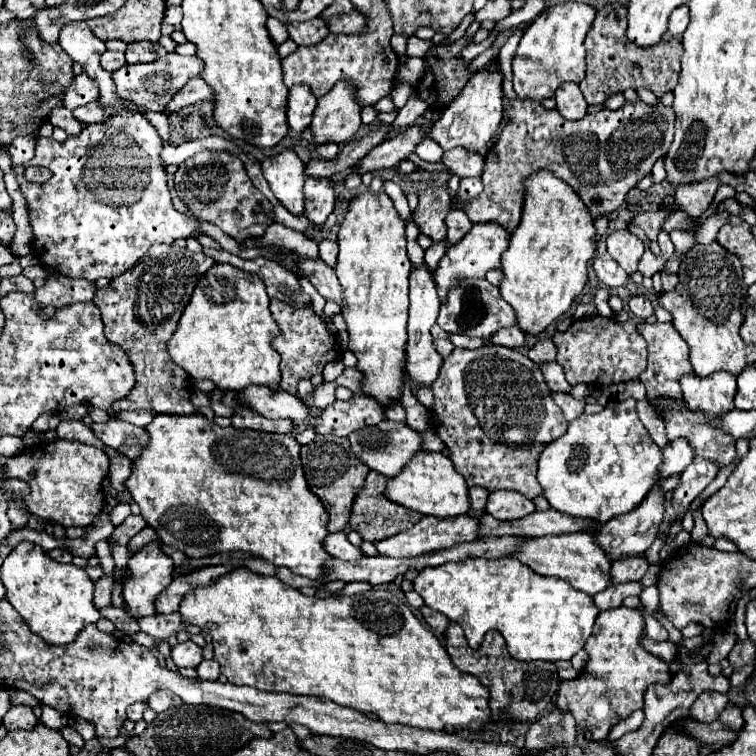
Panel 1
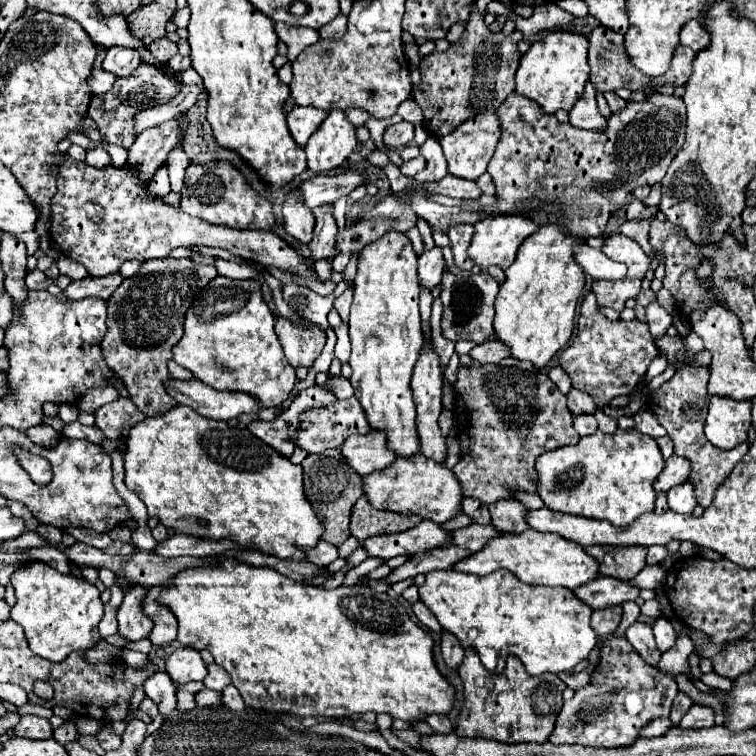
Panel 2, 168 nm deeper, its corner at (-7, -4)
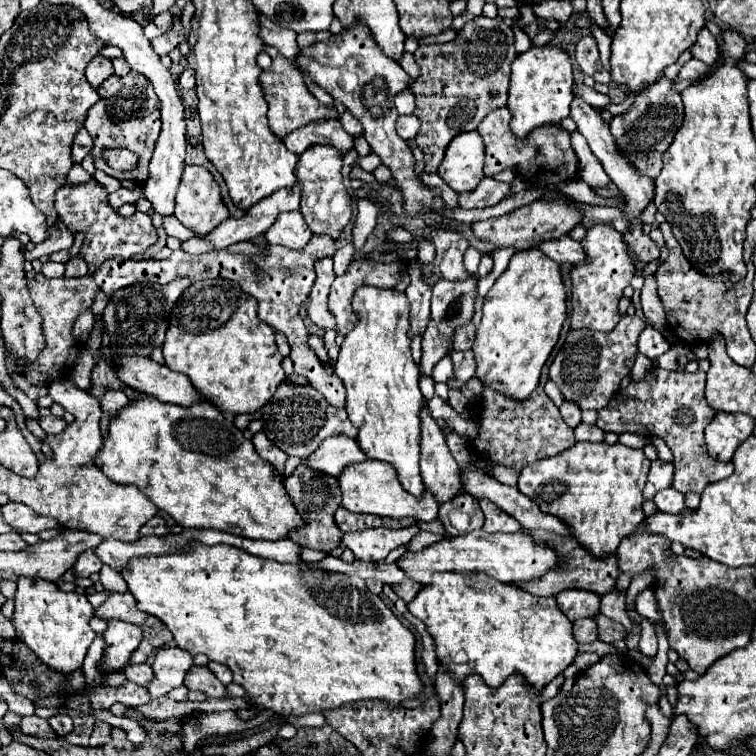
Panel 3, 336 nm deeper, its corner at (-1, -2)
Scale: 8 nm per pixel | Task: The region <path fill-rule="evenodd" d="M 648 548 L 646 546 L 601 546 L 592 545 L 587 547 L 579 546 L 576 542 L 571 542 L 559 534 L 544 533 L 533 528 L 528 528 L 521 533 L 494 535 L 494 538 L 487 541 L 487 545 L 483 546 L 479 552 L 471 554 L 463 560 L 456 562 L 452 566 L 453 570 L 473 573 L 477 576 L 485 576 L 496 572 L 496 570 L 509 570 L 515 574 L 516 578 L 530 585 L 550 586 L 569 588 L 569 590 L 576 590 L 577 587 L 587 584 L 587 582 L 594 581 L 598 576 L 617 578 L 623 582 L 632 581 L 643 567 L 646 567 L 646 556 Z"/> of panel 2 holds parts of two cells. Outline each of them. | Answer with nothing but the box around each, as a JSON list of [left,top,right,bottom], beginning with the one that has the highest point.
[[452,528,598,588],[584,546,646,581]]

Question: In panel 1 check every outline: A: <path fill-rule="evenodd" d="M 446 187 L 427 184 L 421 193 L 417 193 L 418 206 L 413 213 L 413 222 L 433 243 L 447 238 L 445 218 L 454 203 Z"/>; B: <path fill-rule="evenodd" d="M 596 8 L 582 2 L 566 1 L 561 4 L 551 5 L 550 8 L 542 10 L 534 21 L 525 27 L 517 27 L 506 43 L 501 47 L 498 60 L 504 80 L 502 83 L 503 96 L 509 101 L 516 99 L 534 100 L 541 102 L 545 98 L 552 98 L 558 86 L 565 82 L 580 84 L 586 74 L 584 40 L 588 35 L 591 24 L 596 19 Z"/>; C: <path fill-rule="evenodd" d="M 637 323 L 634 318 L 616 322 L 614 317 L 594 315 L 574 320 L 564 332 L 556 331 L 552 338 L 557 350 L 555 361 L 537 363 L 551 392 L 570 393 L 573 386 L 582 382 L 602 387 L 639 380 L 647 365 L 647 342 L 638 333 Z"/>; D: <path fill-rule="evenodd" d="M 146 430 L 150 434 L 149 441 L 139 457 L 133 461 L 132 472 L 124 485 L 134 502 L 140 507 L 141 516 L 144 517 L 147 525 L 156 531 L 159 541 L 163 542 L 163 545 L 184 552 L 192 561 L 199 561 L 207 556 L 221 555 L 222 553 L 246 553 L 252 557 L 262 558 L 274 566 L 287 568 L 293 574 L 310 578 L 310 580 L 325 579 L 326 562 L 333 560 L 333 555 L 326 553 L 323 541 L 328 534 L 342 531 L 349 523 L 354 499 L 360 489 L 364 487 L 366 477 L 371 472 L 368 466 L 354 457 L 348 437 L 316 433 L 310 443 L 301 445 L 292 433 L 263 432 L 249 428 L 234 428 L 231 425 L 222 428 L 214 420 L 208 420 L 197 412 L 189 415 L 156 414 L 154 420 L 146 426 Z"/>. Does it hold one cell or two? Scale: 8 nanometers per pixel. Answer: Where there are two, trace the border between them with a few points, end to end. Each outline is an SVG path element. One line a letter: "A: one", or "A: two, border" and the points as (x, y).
A: one
B: two, border (525, 27), (511, 61), (513, 74), (512, 88), (517, 98)
C: two, border (555, 360), (562, 368), (565, 379), (572, 386)
D: two, border (302, 445), (299, 455), (307, 486), (329, 514), (326, 528), (331, 532)

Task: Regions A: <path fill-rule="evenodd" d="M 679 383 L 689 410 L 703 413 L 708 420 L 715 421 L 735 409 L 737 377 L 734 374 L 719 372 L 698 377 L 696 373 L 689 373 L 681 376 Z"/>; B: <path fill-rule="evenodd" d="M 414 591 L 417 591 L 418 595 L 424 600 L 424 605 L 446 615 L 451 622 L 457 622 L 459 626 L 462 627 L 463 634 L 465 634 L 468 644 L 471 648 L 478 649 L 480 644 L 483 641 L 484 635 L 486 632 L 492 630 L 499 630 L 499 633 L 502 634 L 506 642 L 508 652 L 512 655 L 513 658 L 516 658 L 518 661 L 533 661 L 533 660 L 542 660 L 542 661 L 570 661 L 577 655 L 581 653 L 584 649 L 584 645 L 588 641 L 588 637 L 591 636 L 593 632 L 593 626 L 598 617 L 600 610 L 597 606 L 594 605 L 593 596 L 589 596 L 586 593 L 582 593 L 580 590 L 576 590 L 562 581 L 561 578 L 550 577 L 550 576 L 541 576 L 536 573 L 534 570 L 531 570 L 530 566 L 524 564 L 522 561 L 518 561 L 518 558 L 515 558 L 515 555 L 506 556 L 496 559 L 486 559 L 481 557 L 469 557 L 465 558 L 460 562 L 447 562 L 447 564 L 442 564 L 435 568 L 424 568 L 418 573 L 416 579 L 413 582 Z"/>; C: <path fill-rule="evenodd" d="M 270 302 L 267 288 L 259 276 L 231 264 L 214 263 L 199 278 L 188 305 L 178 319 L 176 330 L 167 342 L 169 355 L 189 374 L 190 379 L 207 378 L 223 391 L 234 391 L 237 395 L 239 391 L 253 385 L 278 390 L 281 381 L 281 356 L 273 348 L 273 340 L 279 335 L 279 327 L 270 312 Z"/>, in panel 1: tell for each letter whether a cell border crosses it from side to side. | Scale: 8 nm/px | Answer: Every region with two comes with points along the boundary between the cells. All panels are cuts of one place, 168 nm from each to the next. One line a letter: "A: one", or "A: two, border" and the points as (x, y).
A: one
B: one
C: one

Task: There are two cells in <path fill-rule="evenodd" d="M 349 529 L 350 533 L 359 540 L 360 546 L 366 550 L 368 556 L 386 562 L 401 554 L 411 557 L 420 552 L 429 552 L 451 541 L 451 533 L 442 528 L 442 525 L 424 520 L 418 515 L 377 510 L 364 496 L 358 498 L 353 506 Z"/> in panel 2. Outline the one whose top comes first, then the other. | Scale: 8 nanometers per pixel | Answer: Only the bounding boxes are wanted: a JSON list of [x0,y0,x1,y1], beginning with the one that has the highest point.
[[349,496,424,542],[360,520,451,562]]

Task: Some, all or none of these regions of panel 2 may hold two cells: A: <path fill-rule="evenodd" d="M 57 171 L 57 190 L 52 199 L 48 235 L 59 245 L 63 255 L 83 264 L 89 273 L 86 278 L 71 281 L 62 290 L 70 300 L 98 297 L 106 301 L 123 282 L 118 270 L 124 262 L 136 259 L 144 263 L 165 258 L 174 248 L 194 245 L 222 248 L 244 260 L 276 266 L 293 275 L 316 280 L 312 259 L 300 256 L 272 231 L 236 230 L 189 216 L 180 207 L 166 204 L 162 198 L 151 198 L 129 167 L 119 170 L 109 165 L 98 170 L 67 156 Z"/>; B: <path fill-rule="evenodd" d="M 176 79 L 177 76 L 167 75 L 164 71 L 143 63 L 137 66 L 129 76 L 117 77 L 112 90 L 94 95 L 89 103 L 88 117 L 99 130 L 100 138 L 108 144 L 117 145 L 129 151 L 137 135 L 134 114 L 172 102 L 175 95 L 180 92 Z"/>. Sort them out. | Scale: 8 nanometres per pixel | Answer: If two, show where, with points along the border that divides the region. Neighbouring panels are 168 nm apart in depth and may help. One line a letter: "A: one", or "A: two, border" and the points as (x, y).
A: two, border (117, 272), (111, 272), (102, 276), (89, 275)
B: one

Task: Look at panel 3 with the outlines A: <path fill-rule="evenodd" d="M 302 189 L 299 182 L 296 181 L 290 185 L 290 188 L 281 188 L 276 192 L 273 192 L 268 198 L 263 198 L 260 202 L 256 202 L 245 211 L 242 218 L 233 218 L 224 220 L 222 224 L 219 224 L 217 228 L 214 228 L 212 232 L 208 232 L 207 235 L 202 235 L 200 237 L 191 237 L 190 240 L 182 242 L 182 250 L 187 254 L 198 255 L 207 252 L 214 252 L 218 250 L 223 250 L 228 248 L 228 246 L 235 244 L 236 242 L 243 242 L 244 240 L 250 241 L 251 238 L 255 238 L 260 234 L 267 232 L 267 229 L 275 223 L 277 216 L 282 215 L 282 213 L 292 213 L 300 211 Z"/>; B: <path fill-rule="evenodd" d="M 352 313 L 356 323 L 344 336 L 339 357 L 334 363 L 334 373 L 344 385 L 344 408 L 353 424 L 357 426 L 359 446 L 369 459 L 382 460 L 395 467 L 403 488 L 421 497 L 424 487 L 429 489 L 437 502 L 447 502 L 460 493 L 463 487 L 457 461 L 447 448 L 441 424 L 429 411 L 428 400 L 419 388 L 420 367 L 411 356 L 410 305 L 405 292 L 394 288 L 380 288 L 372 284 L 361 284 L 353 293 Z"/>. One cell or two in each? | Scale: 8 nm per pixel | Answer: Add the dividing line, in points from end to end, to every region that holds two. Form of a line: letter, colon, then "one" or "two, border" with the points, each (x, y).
A: one
B: two, border (423, 396), (418, 412), (419, 474), (425, 486)

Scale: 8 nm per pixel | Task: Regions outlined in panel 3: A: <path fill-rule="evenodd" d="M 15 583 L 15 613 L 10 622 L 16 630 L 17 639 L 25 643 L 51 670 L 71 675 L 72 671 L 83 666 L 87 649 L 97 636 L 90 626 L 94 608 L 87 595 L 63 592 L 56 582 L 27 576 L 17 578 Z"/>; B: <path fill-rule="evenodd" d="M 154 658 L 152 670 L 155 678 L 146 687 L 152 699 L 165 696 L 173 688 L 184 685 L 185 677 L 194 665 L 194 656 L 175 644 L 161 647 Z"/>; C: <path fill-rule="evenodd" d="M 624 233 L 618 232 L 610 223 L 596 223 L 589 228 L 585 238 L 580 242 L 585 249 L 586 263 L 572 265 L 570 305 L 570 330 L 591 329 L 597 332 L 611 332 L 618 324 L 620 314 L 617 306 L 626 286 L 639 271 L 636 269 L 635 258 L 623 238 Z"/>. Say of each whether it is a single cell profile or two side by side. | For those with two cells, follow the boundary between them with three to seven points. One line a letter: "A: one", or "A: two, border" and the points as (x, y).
A: one
B: one
C: one

